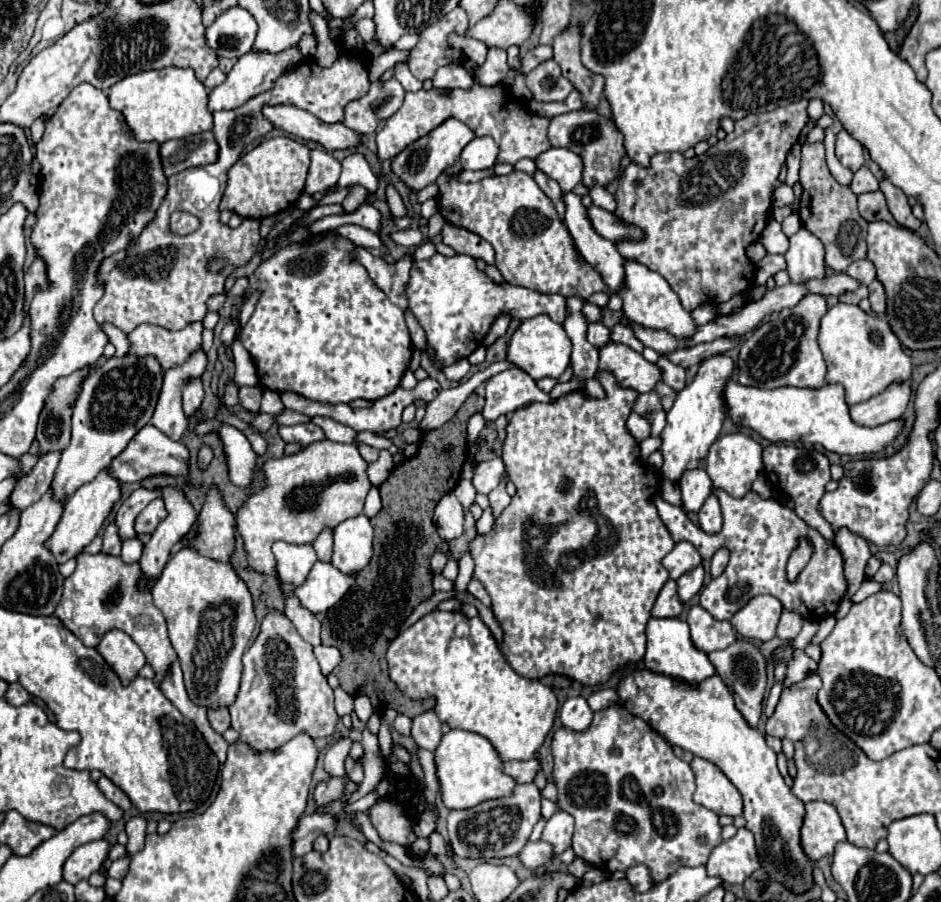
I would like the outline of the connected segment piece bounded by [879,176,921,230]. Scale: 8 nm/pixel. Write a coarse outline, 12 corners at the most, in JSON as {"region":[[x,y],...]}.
{"region":[[881,180],[893,218],[909,230],[919,230],[921,220],[911,214],[905,192]]}

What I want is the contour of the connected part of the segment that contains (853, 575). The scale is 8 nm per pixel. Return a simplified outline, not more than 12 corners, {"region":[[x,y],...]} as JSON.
{"region":[[841,528],[835,546],[843,556],[843,576],[851,598],[865,580],[871,558],[861,536]]}

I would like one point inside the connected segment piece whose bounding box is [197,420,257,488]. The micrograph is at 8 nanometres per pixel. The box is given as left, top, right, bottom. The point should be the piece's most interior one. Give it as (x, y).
(240, 456)

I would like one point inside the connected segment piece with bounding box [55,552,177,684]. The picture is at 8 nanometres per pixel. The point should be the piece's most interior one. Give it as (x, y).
(103, 593)

